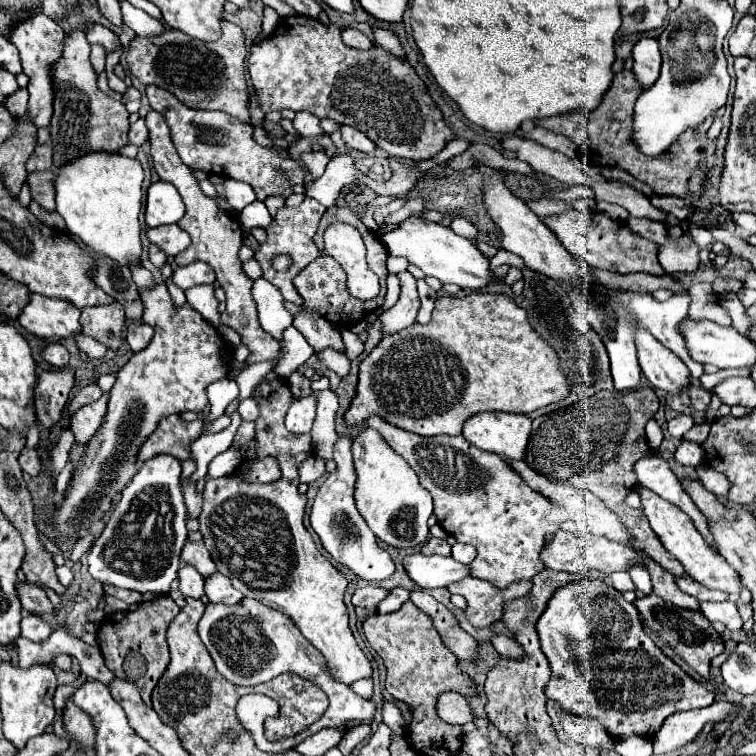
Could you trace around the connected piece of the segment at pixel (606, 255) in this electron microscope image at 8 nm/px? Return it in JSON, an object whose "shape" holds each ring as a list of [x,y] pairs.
{"shape":[[[571,210],[571,212],[565,212],[565,214],[549,216],[543,222],[549,226],[549,230],[555,232],[559,242],[575,258],[585,260],[593,268],[609,270],[609,272],[617,272],[617,274],[631,274],[631,272],[647,272],[647,274],[653,274],[653,276],[665,274],[661,264],[659,264],[659,258],[657,258],[659,246],[655,242],[645,240],[639,234],[631,232],[619,220],[611,220],[603,212],[583,214],[579,210]]]}

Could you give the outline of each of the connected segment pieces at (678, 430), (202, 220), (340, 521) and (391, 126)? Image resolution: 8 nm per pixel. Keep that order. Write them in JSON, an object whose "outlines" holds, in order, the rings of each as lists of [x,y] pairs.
{"outlines":[[[[681,414],[681,416],[673,418],[673,420],[669,420],[669,422],[667,422],[667,426],[669,426],[669,434],[671,434],[671,436],[681,438],[683,434],[687,434],[687,432],[695,426],[695,420],[693,420],[691,416]]],[[[151,110],[147,116],[145,116],[145,122],[147,122],[147,128],[149,128],[149,142],[151,142],[151,158],[153,158],[153,166],[155,166],[155,172],[159,174],[159,178],[163,182],[171,182],[175,184],[177,192],[181,194],[185,206],[187,206],[187,212],[185,216],[181,218],[179,222],[179,228],[183,228],[185,232],[189,232],[191,236],[191,244],[187,250],[183,250],[181,254],[175,256],[175,262],[195,262],[195,260],[201,260],[205,264],[209,264],[215,274],[217,274],[217,282],[221,284],[221,288],[225,290],[225,296],[227,296],[227,306],[225,306],[225,312],[221,314],[221,322],[229,328],[233,328],[239,336],[241,336],[241,342],[249,348],[249,356],[243,364],[239,362],[233,362],[231,364],[231,370],[229,370],[229,378],[237,378],[241,374],[241,370],[245,370],[247,366],[255,364],[255,362],[265,362],[265,360],[271,360],[275,362],[275,358],[279,356],[279,342],[273,340],[273,336],[269,336],[257,322],[257,310],[255,310],[255,302],[251,298],[251,284],[253,280],[243,272],[243,262],[239,260],[239,248],[243,246],[243,232],[241,232],[241,224],[237,218],[233,216],[227,216],[223,212],[219,212],[219,208],[215,206],[215,202],[211,198],[207,198],[201,188],[199,188],[199,182],[195,180],[193,176],[193,170],[187,168],[175,146],[173,146],[173,140],[169,136],[169,126],[165,124],[165,118]]],[[[339,434],[333,446],[333,460],[337,468],[329,474],[329,478],[325,480],[325,484],[319,488],[315,496],[313,510],[311,510],[311,526],[321,538],[323,548],[333,556],[335,562],[347,566],[355,576],[363,580],[369,582],[387,580],[395,572],[395,564],[389,552],[377,544],[377,536],[369,530],[365,518],[357,512],[357,506],[353,504],[355,472],[353,472],[353,456],[351,456],[351,436]]],[[[307,16],[281,18],[267,40],[251,46],[247,62],[259,108],[263,112],[293,110],[309,112],[317,118],[333,118],[339,124],[349,124],[367,134],[389,156],[409,160],[435,158],[455,138],[453,126],[445,122],[437,102],[429,96],[423,80],[407,60],[389,54],[389,50],[381,46],[373,46],[371,50],[353,50],[343,44],[341,30],[333,24],[323,26],[319,20]]]]}

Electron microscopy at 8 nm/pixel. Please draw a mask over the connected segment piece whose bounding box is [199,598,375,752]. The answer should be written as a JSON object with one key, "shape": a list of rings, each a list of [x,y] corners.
{"shape":[[[243,598],[241,604],[233,604],[233,606],[209,602],[199,622],[199,638],[209,650],[217,666],[217,672],[235,686],[257,686],[261,682],[269,682],[271,678],[283,672],[295,672],[305,680],[311,680],[313,684],[317,684],[321,690],[325,690],[329,698],[329,708],[313,726],[305,728],[297,736],[287,736],[271,742],[263,736],[263,730],[247,730],[259,750],[285,752],[289,748],[295,748],[299,742],[303,742],[307,736],[315,734],[321,728],[345,730],[345,722],[349,720],[367,722],[373,718],[375,704],[355,694],[349,684],[341,684],[339,680],[333,680],[333,676],[329,676],[329,668],[325,668],[325,656],[321,656],[321,652],[317,652],[317,648],[313,648],[313,644],[309,644],[305,636],[301,636],[301,630],[297,628],[297,624],[293,624],[293,620],[289,620],[289,616],[285,616],[283,612],[269,608],[259,600]]]}

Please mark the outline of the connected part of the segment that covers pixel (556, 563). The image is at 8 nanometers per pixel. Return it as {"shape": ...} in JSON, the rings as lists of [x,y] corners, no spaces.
{"shape":[[[557,530],[553,540],[547,546],[543,546],[541,562],[551,570],[565,570],[573,574],[589,572],[591,568],[597,568],[601,572],[629,572],[631,566],[645,568],[645,562],[639,558],[639,554],[633,552],[633,548],[629,548],[627,544],[617,544],[613,540],[607,540],[603,536],[593,536],[593,534],[577,536],[563,530]]]}

